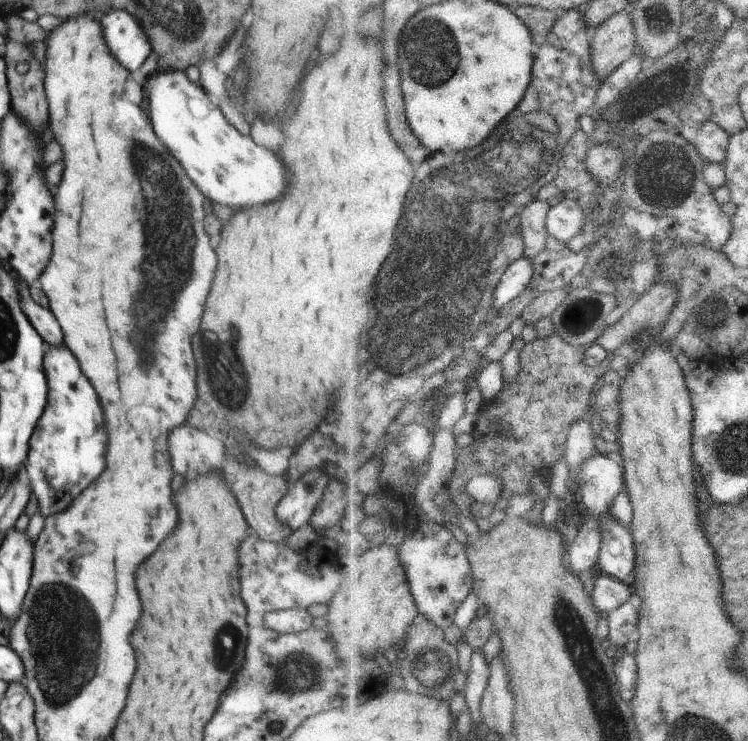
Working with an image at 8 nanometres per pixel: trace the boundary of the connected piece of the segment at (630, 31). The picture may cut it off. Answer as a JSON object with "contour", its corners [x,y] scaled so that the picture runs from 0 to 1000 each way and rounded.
{"contour":[[[844,13],[822,19],[791,53],[794,92],[806,113],[856,67]]]}

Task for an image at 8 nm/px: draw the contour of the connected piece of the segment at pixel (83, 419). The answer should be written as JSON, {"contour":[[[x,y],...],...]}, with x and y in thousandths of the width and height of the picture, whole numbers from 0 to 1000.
{"contour":[[[86,464],[70,467],[70,470],[61,467],[57,487],[64,520],[64,540],[39,594],[39,611],[33,632],[43,649],[43,664],[52,675],[52,690],[59,698],[64,698],[82,688],[88,688],[88,683],[94,683],[94,677],[112,659],[118,659],[120,650],[126,650],[136,640],[136,634],[142,632],[144,583],[139,578],[139,559],[131,543],[131,532],[118,516],[118,510],[110,505],[99,478],[94,478],[94,472]]]}

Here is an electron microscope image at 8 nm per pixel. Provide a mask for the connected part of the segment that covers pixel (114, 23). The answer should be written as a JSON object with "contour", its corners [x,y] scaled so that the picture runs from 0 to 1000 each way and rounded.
{"contour":[[[155,13],[146,16],[134,30],[138,50],[158,84],[174,97],[189,92],[205,69],[205,62],[186,27],[168,13]]]}

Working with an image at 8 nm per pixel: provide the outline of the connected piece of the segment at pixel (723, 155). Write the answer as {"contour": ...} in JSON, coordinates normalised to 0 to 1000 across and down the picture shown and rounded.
{"contour":[[[947,163],[934,178],[929,192],[934,204],[943,209],[947,219],[971,221],[975,212],[977,182],[969,173],[965,173],[957,163]]]}

